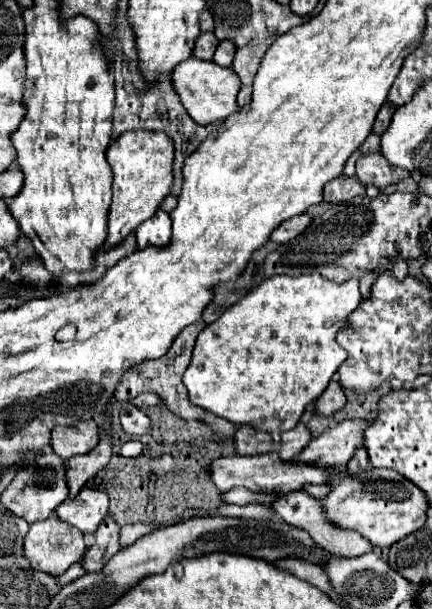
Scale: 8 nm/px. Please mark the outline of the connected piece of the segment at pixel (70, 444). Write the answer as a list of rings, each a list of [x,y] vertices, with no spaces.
[[[93,420],[79,422],[75,426],[57,426],[51,432],[51,448],[61,460],[91,452],[99,444],[99,426]]]

